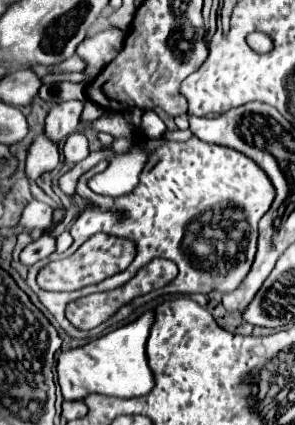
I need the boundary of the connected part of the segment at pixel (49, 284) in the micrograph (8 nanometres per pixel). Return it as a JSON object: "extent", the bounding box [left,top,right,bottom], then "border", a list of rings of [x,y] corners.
{"extent":[38,235,136,291],"border":[[[92,235],[84,241],[78,251],[70,257],[50,262],[38,275],[38,285],[46,291],[74,291],[92,283],[100,283],[106,277],[112,277],[124,271],[136,257],[136,245],[130,239],[114,235]]]}

